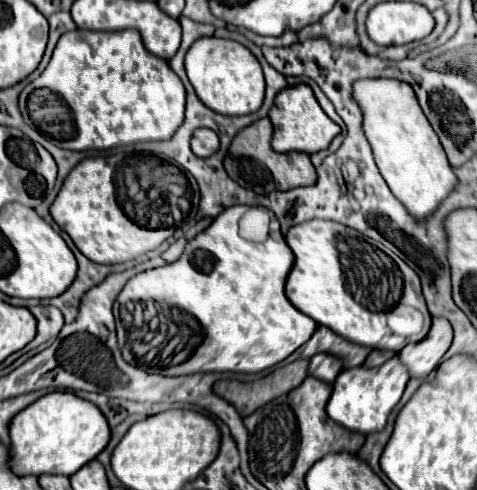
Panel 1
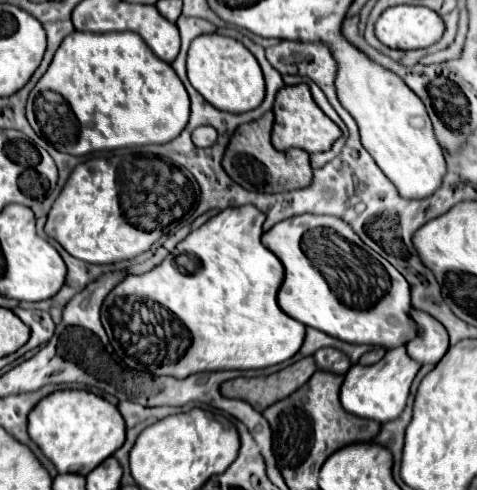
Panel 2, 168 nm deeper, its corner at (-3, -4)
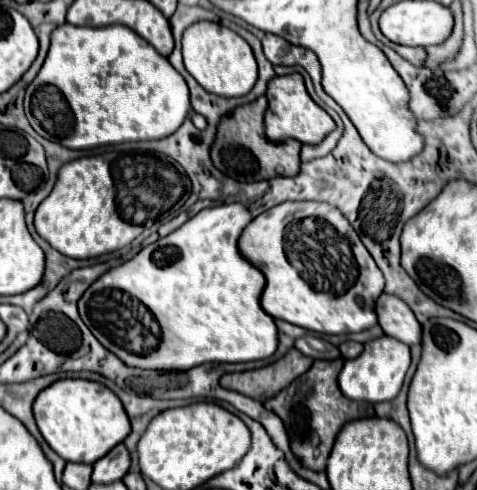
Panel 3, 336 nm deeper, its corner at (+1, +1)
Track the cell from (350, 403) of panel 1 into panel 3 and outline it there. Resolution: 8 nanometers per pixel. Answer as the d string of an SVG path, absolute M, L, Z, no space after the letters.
M378 337L368 343L364 343L364 351L356 359L344 361L344 367L338 375L338 385L342 393L348 399L356 401L370 401L370 403L380 403L380 401L390 401L398 395L404 375L410 367L410 349L398 339L392 337Z

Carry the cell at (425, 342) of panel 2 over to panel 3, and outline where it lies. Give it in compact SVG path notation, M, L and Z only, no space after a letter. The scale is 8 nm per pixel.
M382 293L382 297L376 299L374 313L378 317L378 325L382 327L384 335L394 337L406 345L420 345L422 327L402 299Z

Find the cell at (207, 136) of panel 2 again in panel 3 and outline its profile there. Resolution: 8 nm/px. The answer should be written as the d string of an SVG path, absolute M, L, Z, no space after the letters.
M64 23L56 27L50 37L46 61L26 89L26 95L30 99L30 113L38 121L38 133L68 149L92 149L126 141L164 139L182 125L186 115L198 130L202 131L207 126L200 113L190 111L190 93L184 77L164 55L156 53L150 43L124 25L76 27Z

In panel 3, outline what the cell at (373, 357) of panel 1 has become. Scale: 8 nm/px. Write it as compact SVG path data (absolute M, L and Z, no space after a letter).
M344 341L344 343L338 345L338 349L340 349L340 355L342 355L344 359L354 359L354 357L358 357L358 353L362 351L362 343Z

